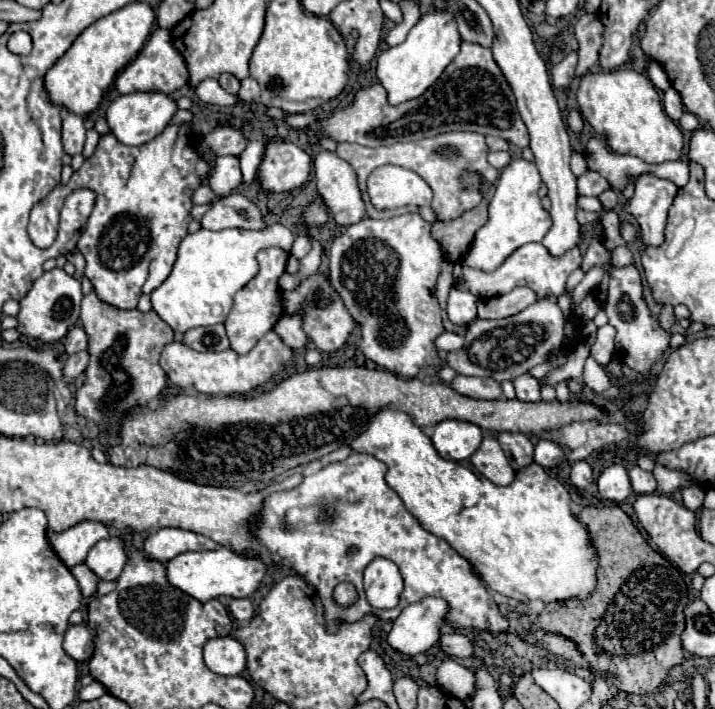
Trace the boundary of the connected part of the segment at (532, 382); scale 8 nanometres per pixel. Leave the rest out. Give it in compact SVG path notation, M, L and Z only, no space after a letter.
M522 374L514 380L516 396L522 402L540 402L540 382L528 374Z

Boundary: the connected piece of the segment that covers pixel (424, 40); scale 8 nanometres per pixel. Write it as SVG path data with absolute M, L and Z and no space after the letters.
M430 10L422 14L418 24L408 32L406 40L394 48L384 50L378 56L378 80L388 90L390 104L402 104L406 100L414 100L424 94L444 72L444 68L458 56L460 52L460 32L454 16L448 10Z

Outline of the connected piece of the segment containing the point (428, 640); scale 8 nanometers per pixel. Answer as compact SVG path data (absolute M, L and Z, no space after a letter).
M426 596L414 604L408 604L394 620L394 626L388 634L388 644L394 650L410 656L426 652L438 642L448 610L448 602L434 596Z

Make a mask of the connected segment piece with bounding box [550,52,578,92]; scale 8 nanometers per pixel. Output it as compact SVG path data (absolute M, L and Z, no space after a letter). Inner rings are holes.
M570 52L560 64L556 64L550 72L550 80L552 80L552 86L556 90L566 90L574 78L574 68L576 68L576 62L578 62L578 56L576 52Z

